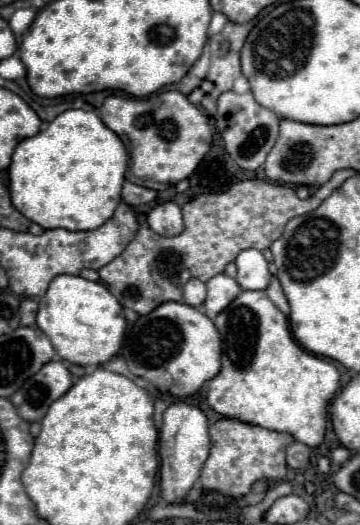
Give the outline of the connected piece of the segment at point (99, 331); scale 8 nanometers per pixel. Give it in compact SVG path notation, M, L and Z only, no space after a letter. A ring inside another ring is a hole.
M62 274L50 282L48 292L38 302L36 324L50 338L58 356L62 360L66 360L70 364L78 364L78 366L102 366L102 364L106 364L120 350L124 330L126 330L124 308L108 292L108 288L102 282L90 282L82 276L70 276L70 274Z

